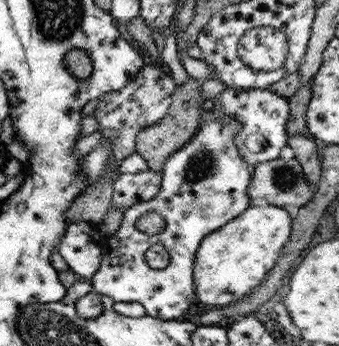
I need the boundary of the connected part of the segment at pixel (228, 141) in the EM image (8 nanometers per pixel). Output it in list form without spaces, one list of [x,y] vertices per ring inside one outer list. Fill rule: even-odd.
[[[204,99],[201,127],[189,143],[168,156],[161,171],[159,195],[126,209],[119,229],[109,235],[105,265],[101,265],[99,272],[89,280],[93,287],[97,285],[97,293],[103,293],[105,299],[111,297],[114,303],[140,303],[147,310],[147,316],[163,321],[182,319],[198,301],[193,271],[203,237],[221,229],[251,206],[247,192],[252,179],[251,169],[235,145],[239,128],[241,123],[229,115],[217,121],[212,100]],[[151,211],[163,217],[165,228],[154,235],[136,231],[136,220]],[[153,244],[163,244],[169,252],[170,265],[165,269],[152,269],[147,264],[145,253]]]

